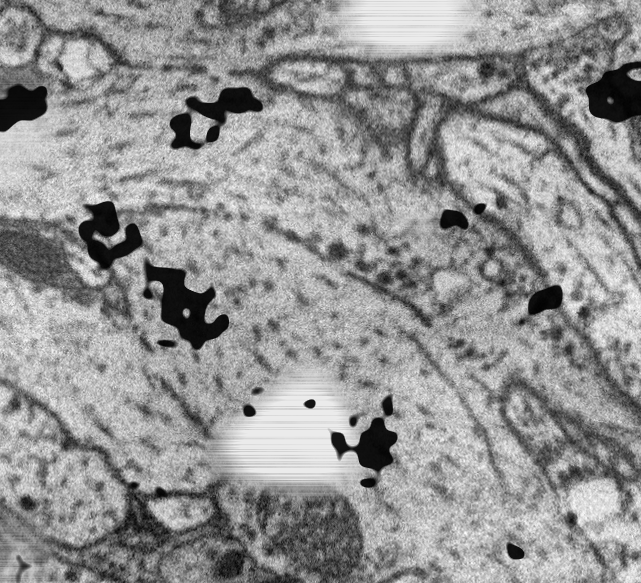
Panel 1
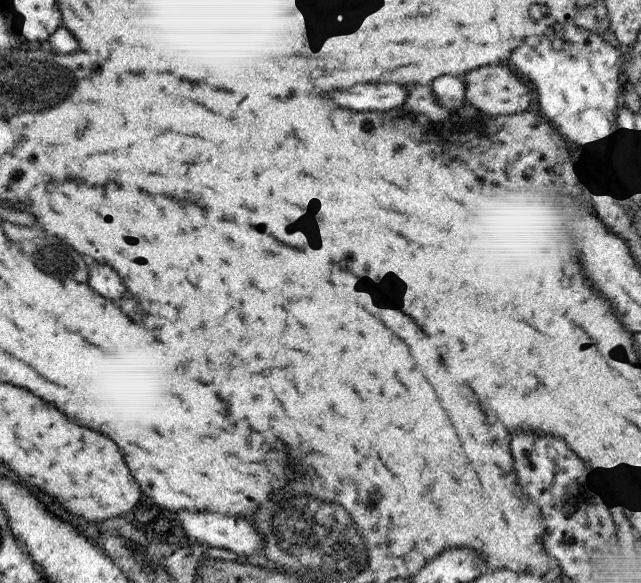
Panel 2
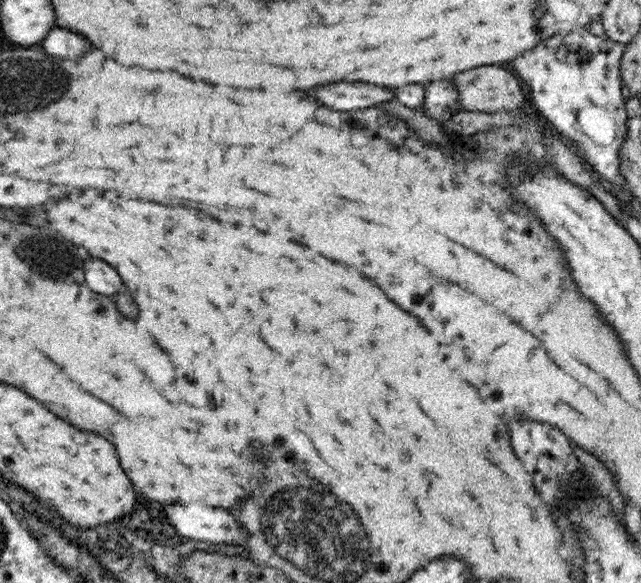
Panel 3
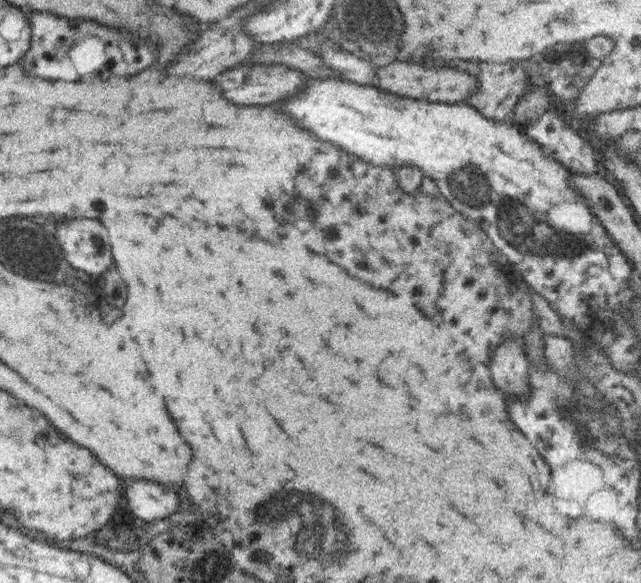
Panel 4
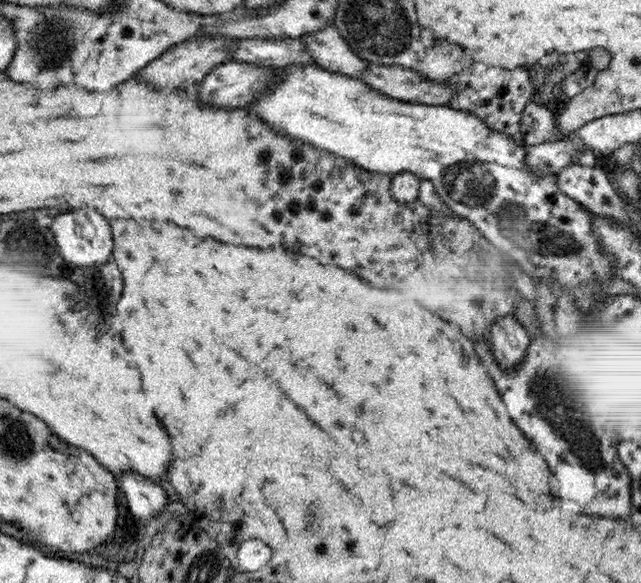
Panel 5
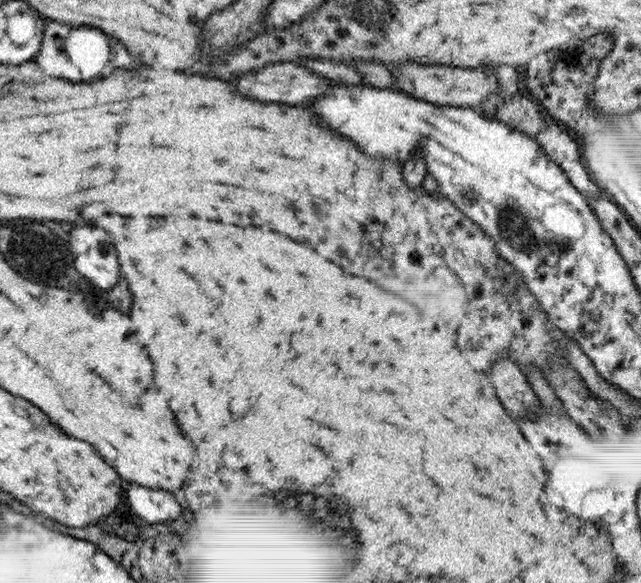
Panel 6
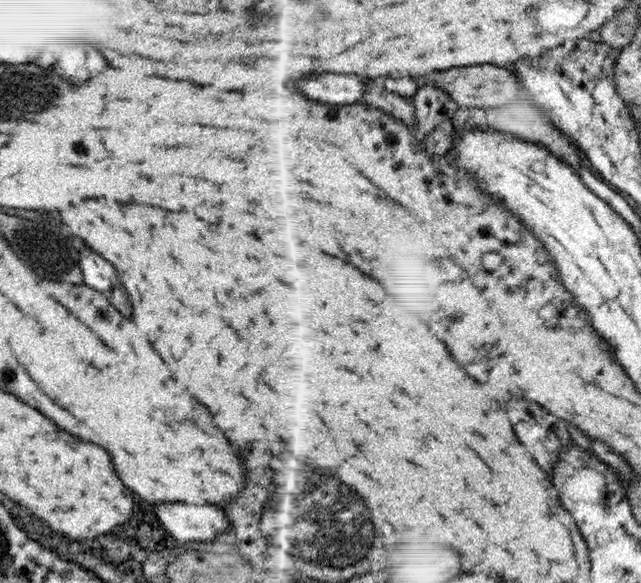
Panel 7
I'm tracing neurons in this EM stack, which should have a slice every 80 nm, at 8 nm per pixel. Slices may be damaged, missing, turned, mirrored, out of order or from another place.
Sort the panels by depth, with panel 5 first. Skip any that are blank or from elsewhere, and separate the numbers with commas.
5, 4, 6, 1, 7, 3, 2

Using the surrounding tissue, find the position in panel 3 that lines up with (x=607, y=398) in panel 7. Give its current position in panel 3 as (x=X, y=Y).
(x=606, y=398)

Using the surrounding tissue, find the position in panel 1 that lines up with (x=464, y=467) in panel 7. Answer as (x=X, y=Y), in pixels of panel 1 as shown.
(x=459, y=481)

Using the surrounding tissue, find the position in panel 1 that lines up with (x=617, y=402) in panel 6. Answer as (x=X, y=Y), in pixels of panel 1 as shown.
(x=630, y=414)

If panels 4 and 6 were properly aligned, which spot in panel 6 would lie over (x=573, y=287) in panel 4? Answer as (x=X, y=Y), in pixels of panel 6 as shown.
(x=565, y=290)

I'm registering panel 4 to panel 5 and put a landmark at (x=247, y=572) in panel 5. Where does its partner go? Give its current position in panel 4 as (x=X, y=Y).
(x=252, y=575)

